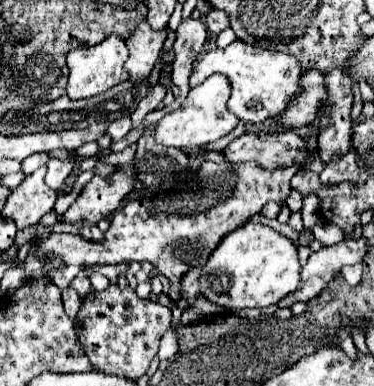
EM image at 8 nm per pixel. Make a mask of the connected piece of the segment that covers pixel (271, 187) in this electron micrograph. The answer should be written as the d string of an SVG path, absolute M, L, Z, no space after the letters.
M204 161L198 169L196 179L174 185L170 191L154 197L142 197L128 201L112 221L104 235L104 243L90 243L82 235L52 233L48 237L36 237L30 249L36 251L40 263L46 253L62 257L64 265L106 265L106 263L130 263L150 261L160 269L170 283L170 299L180 297L180 277L192 267L202 267L220 239L246 223L248 217L256 215L268 201L284 203L290 193L292 175L304 167L294 163L292 167L280 167L276 171L264 171L256 163L212 163Z

